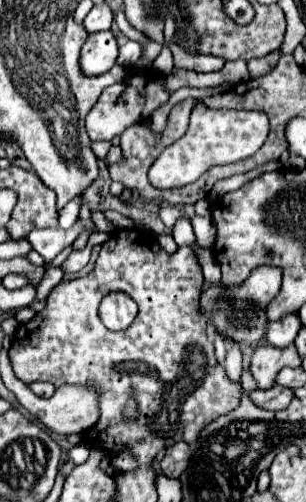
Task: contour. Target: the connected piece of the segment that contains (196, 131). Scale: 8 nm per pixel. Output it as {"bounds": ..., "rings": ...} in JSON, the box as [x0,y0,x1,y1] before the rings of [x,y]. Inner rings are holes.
{"bounds":[149,105,269,187],"rings":[[[195,105],[191,115],[191,131],[187,131],[155,159],[149,169],[149,181],[153,187],[187,185],[203,175],[211,165],[234,163],[256,153],[266,141],[269,129],[269,119],[261,111],[213,111],[205,105]]]}

